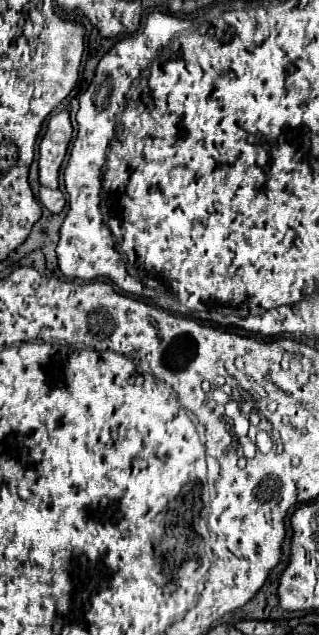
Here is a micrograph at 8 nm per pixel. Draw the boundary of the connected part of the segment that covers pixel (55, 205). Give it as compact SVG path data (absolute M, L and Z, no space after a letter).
M40 188L40 202L52 212L52 214L58 214L58 212L62 212L62 208L64 208L64 196L62 196L62 192L60 190L50 190L50 188Z

